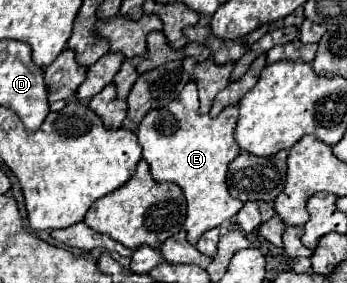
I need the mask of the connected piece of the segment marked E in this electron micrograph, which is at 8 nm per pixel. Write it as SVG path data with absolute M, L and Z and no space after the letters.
M188 81L182 93L164 109L148 113L138 127L138 143L142 145L142 157L150 165L154 181L176 183L182 187L188 201L186 233L188 243L196 245L202 233L218 227L222 221L234 217L242 209L242 201L228 193L226 171L232 159L240 155L240 147L234 139L238 121L238 107L224 109L218 117L198 113L196 83Z

